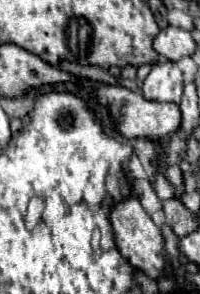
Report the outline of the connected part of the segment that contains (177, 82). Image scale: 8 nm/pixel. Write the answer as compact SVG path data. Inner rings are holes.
M161 61L153 65L151 73L143 81L141 93L149 101L181 103L183 95L183 73L173 61Z

